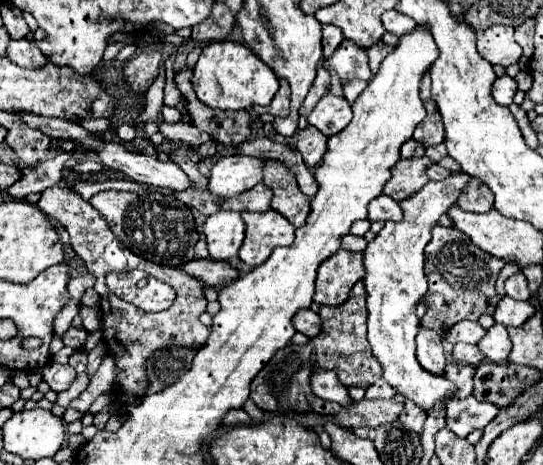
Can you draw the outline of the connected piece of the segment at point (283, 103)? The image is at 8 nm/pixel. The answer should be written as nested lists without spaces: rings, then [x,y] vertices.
[[[281,79],[281,87],[279,87],[277,95],[273,97],[273,101],[265,107],[254,105],[253,109],[259,115],[269,113],[273,117],[287,117],[289,115],[289,83],[285,79]]]

